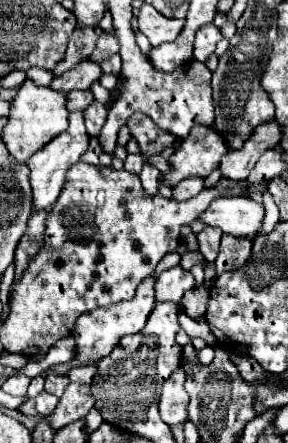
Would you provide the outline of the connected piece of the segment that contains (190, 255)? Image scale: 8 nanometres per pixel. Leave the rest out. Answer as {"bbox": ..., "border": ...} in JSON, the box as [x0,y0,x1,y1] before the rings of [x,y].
{"bbox":[181,251,207,269],"border":[[[187,251],[187,253],[181,255],[181,267],[183,267],[183,269],[191,269],[191,267],[197,265],[197,263],[205,263],[205,265],[207,265],[207,261],[203,259],[203,255],[201,255],[199,251],[197,251],[197,253]]]}

